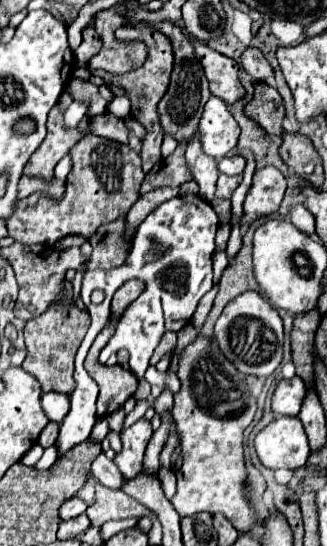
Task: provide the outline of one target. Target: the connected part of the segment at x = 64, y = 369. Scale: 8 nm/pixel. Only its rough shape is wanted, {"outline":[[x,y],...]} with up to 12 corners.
{"outline":[[51,306],[23,330],[21,368],[43,392],[71,394],[89,314]]}

